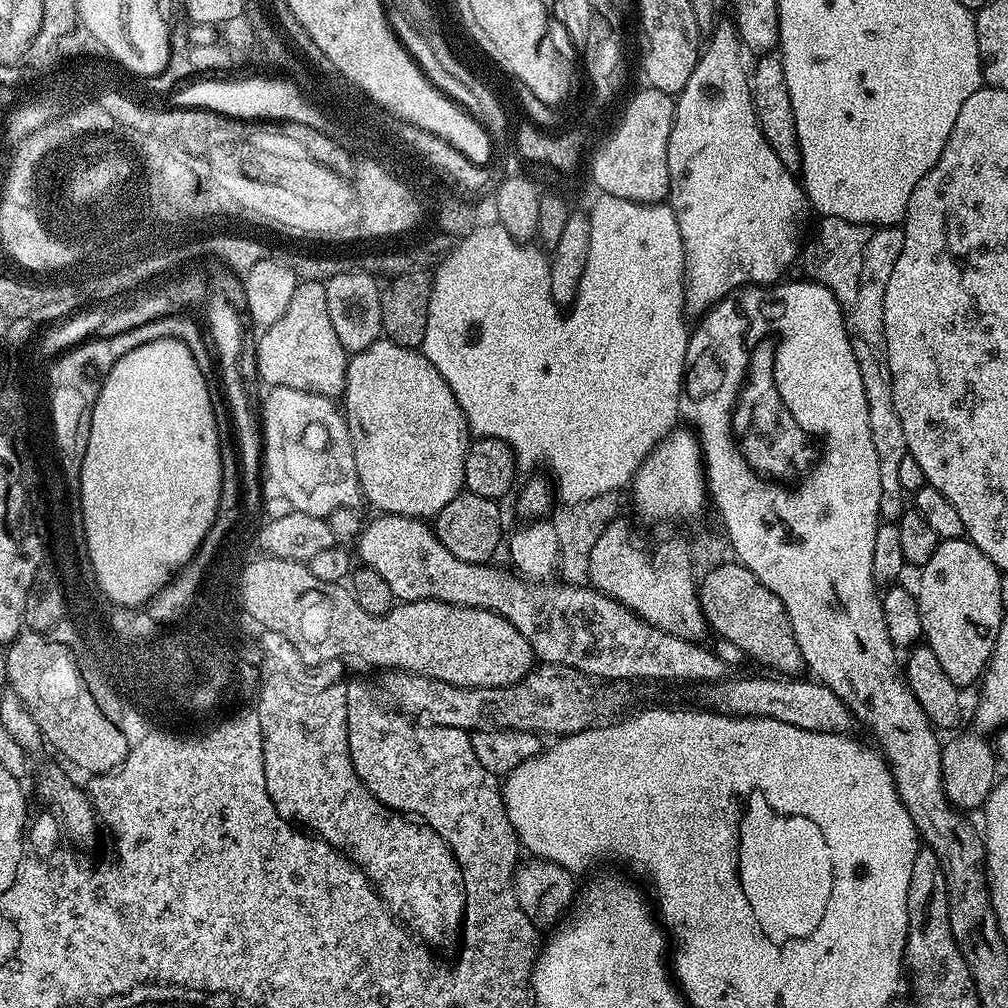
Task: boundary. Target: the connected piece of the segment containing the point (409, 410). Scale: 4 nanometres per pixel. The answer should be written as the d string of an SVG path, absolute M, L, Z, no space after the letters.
M381 338L366 350L349 359L346 386L342 393L342 413L353 440L354 460L363 499L372 503L377 513L435 518L464 488L466 454L470 443L468 423L454 390L434 370L423 351L398 346L392 340Z

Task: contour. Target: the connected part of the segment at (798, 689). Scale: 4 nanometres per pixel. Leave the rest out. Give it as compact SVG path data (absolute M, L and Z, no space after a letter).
M764 674L768 676L744 676L741 680L734 680L735 678L728 678L723 682L713 683L707 690L708 692L708 704L709 709L723 712L726 716L761 716L762 718L774 718L778 722L786 722L790 726L798 726L802 730L814 730L815 732L838 732L841 734L851 733L854 725L854 717L850 709L848 709L842 702L842 698L838 698L838 694L834 694L834 690L830 690L825 684L817 682L815 679L807 678L808 680L800 680L804 678L797 678L796 676L782 676L779 674Z

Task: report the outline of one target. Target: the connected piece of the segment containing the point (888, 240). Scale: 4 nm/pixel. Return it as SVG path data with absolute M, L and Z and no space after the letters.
M833 216L819 221L816 233L803 245L802 264L807 279L817 280L838 298L844 315L844 325L854 346L854 358L858 358L858 370L862 370L862 386L866 386L866 402L870 410L870 434L874 434L874 450L878 450L878 478L882 481L880 514L885 521L900 519L906 507L906 493L898 482L898 462L908 455L906 434L902 430L902 418L894 410L894 386L890 378L890 362L884 337L884 299L886 282L890 282L890 270L898 262L902 250L904 229L882 224L855 224Z

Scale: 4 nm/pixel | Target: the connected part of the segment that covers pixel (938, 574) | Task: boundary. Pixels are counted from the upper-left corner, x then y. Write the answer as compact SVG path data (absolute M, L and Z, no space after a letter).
M967 538L959 540L941 540L938 550L934 550L934 558L926 562L919 569L920 585L915 585L914 591L918 610L922 618L923 639L926 647L934 650L942 670L950 674L957 685L972 686L983 677L984 670L988 666L988 660L992 657L992 651L998 638L998 630L1002 626L1002 618L1006 615L1006 606L1002 602L1002 590L1000 589L1000 569L974 546Z

